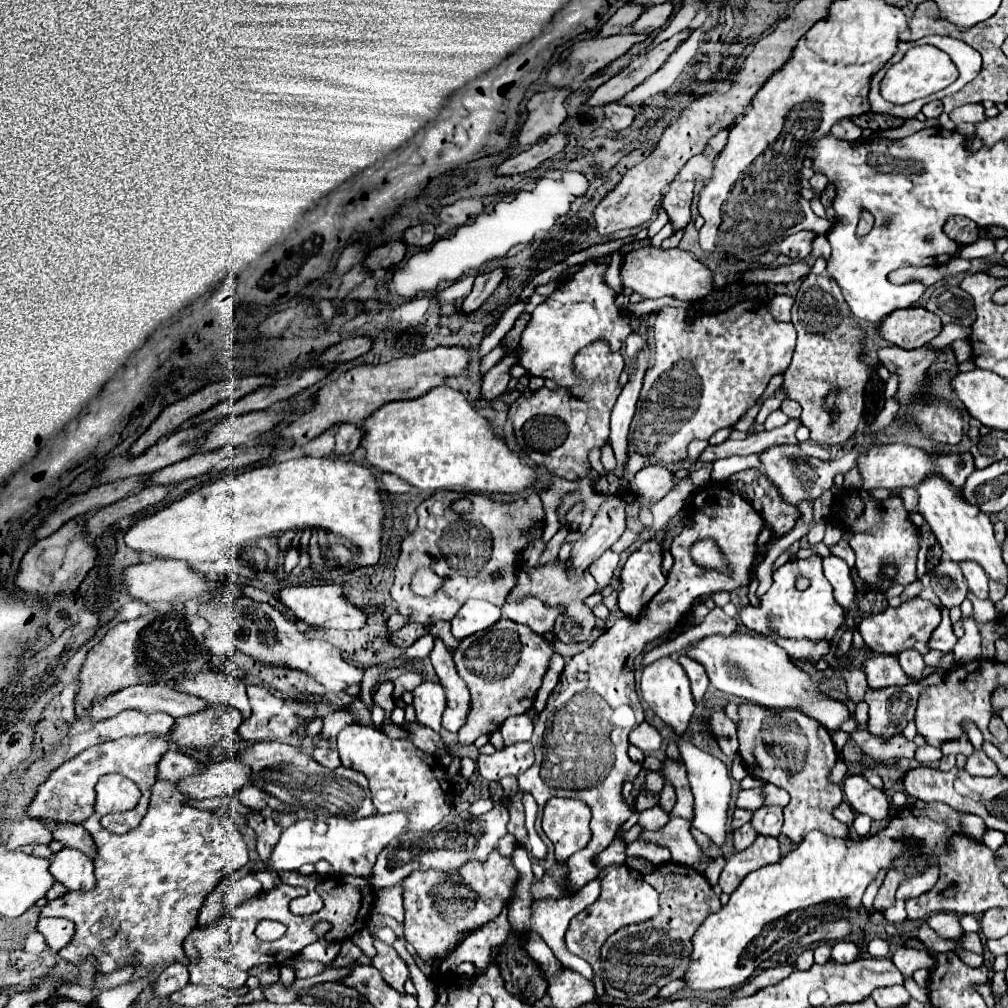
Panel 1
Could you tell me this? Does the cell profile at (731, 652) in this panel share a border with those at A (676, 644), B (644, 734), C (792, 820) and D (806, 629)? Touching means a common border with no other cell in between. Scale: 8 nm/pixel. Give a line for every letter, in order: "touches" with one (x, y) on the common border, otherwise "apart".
A: touches (709, 635)
B: apart
C: touches (789, 708)
D: touches (779, 646)

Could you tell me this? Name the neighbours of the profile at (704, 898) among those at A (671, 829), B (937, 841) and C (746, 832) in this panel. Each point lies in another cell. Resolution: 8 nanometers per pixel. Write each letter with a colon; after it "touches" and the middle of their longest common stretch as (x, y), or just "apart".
A: touches (682, 864)
B: touches (693, 935)
C: apart

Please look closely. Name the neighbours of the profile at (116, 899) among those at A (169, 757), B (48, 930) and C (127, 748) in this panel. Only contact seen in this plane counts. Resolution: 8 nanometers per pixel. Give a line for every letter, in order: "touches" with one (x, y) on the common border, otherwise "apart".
A: touches (165, 779)
B: touches (63, 918)
C: touches (124, 811)

